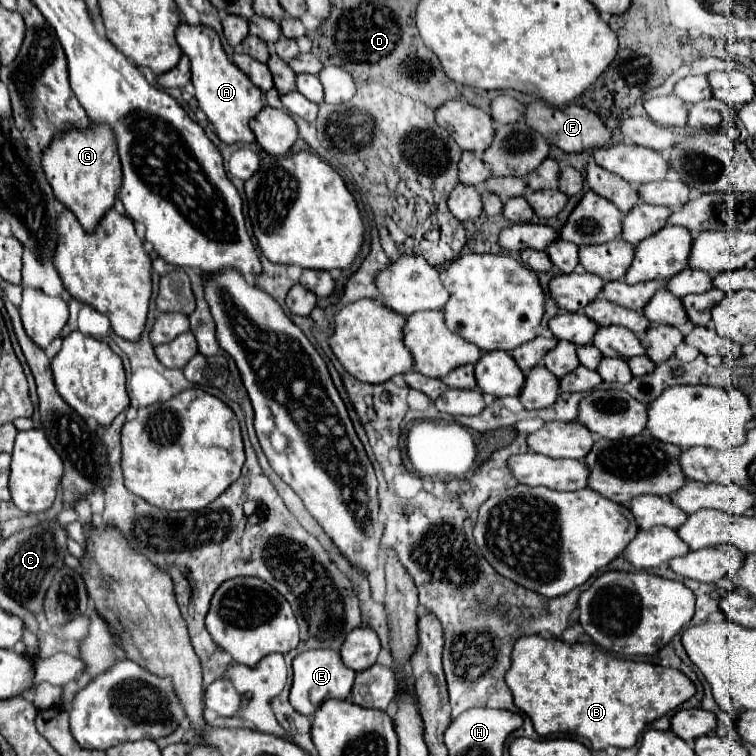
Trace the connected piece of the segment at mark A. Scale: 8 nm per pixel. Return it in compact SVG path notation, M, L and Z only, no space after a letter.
M181 23L177 29L177 43L183 53L191 59L191 75L195 85L195 97L207 119L213 123L219 139L227 145L233 143L255 143L255 135L249 127L249 121L265 107L261 91L239 71L227 53L223 51L219 37L209 27L191 27Z

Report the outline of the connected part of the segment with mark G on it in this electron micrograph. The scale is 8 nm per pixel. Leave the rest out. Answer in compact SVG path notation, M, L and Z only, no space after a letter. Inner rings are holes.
M91 123L91 131L67 131L59 143L53 143L43 155L43 171L51 183L55 197L73 211L87 233L93 233L103 215L113 207L121 187L121 163L111 129Z

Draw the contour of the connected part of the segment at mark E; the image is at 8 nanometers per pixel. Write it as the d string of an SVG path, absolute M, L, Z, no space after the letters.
M313 649L293 659L293 685L291 685L291 707L301 715L313 715L325 699L347 699L351 695L355 673L343 665L341 655L333 649Z

